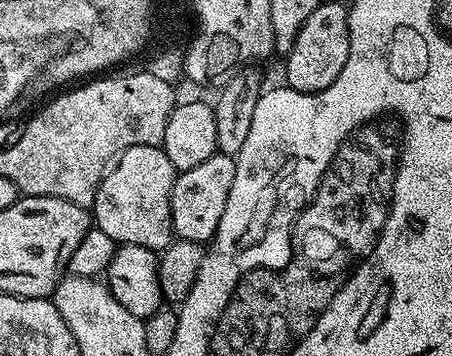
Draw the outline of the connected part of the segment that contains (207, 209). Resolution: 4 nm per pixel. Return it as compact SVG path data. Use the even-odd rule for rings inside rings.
M216 153L205 157L201 165L176 174L171 190L171 229L175 239L210 244L217 225L221 225L221 213L225 213L225 201L229 201L229 189L233 189L234 172L234 158Z

